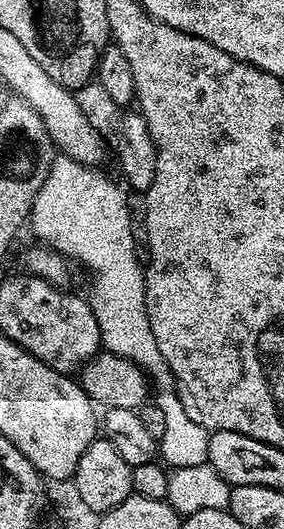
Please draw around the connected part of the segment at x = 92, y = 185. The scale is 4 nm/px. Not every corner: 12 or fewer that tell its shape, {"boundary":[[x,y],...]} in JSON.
{"boundary":[[58,158],[28,226],[93,274],[101,347],[156,388],[177,443],[205,465],[187,417],[145,312],[130,196]]}

